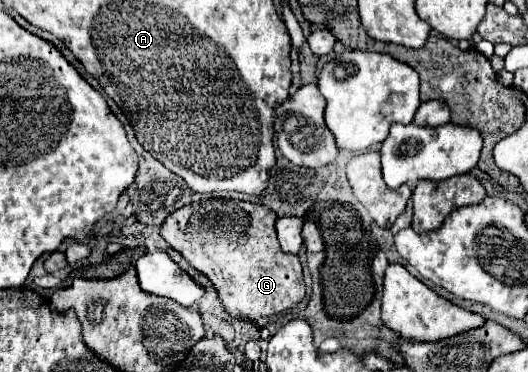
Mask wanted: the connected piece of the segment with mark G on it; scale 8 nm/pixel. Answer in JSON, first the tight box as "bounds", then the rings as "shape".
{"bounds":[161,199,305,321],"shape":[[[207,199],[167,215],[161,237],[215,287],[225,311],[237,321],[257,321],[295,307],[305,297],[301,261],[281,251],[273,209],[229,199]]]}

